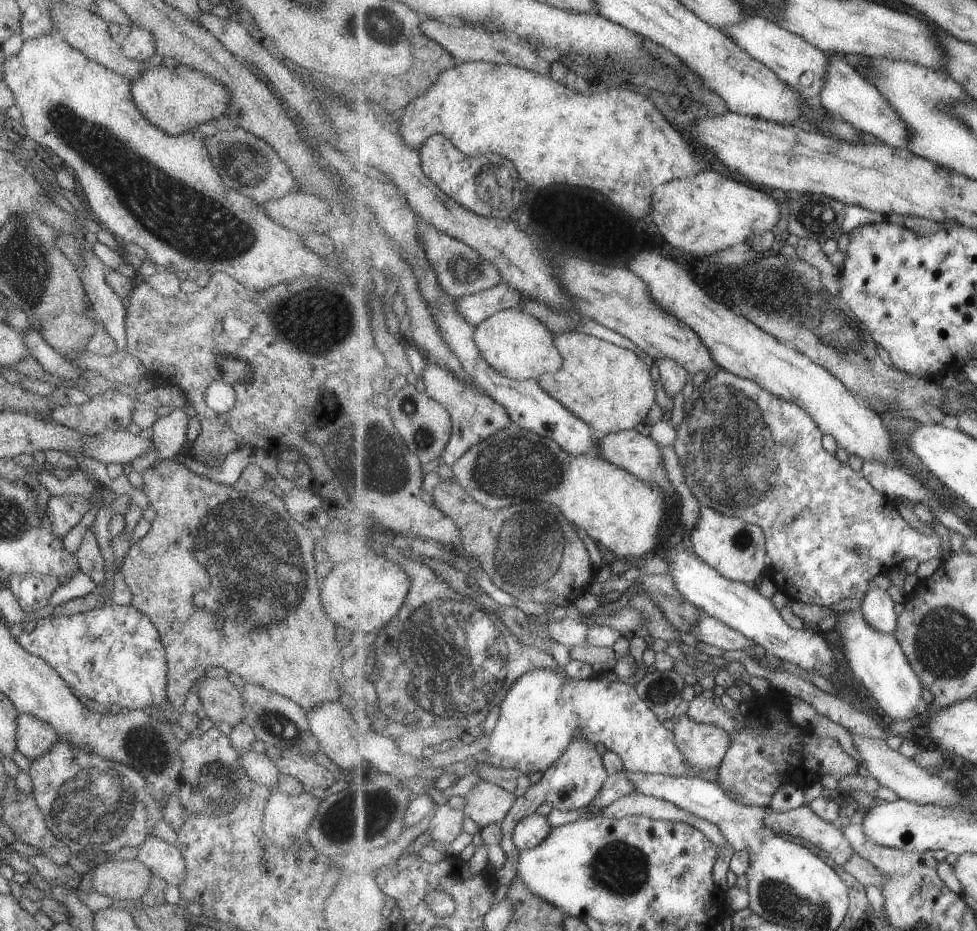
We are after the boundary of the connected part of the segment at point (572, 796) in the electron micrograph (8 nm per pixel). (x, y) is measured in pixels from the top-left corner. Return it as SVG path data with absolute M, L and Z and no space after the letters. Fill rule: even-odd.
M575 736L575 740L569 744L569 748L565 754L555 764L551 764L549 768L543 773L542 778L520 796L511 808L511 812L507 814L505 820L502 821L502 841L500 847L506 855L506 861L502 868L497 870L495 876L498 878L498 885L510 886L515 880L517 872L517 860L519 860L519 849L514 843L514 830L517 824L530 814L538 812L542 804L549 803L554 808L563 812L569 810L576 810L579 812L581 808L588 807L591 802L595 802L593 798L597 798L603 790L603 784L607 782L610 774L605 768L603 757L595 744L583 736Z

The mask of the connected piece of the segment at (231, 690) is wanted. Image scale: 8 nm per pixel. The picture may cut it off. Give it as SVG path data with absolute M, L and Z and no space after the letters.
M203 675L197 684L197 696L201 702L201 715L209 718L215 726L225 722L230 727L243 721L241 689L227 678L212 678Z

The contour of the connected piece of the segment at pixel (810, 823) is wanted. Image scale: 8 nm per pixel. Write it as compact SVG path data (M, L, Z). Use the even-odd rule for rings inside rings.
M808 805L789 812L769 810L763 820L763 826L771 828L775 834L791 834L811 842L834 857L835 862L842 867L851 860L851 856L855 856L855 850L839 824L823 820Z

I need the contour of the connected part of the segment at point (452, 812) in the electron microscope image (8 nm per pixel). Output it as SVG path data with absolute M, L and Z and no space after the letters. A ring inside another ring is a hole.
M449 804L441 805L435 816L428 824L427 833L434 840L451 844L461 832L463 832L463 821L468 818L463 808L451 808Z

